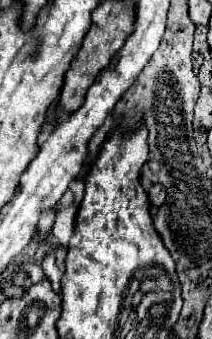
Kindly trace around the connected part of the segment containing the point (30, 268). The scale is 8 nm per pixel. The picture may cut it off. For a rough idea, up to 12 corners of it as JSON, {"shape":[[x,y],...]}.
{"shape":[[21,263],[18,267],[32,283],[46,279],[36,263]]}

